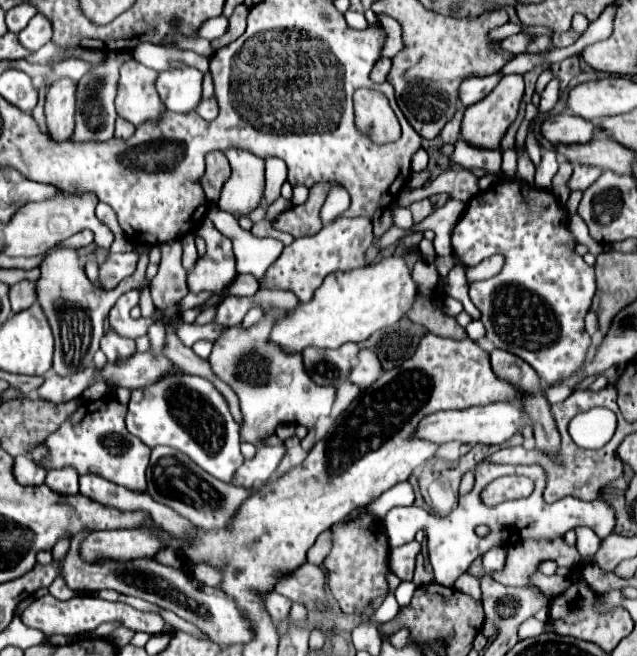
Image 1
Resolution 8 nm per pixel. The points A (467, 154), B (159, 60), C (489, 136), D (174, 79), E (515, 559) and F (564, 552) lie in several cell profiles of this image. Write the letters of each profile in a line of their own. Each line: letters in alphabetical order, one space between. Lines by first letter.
A
B
C
D
E F

